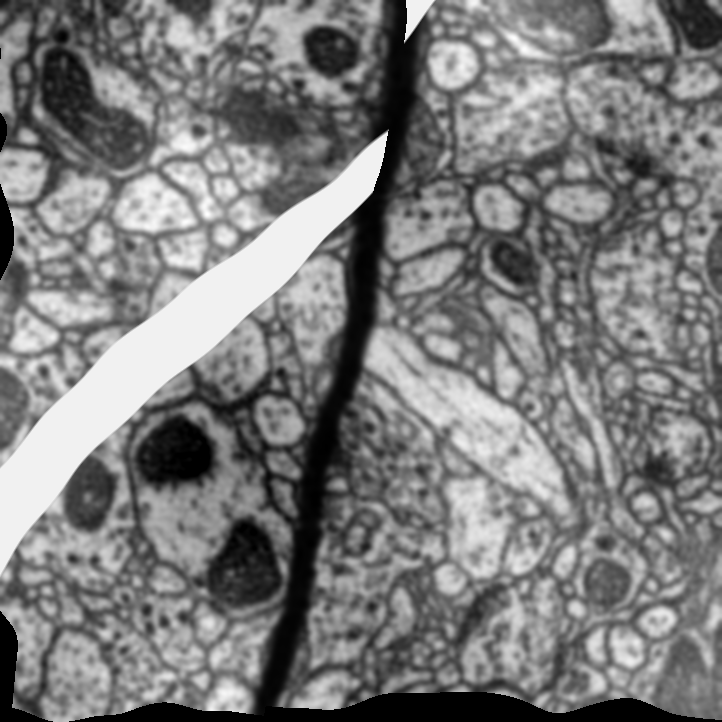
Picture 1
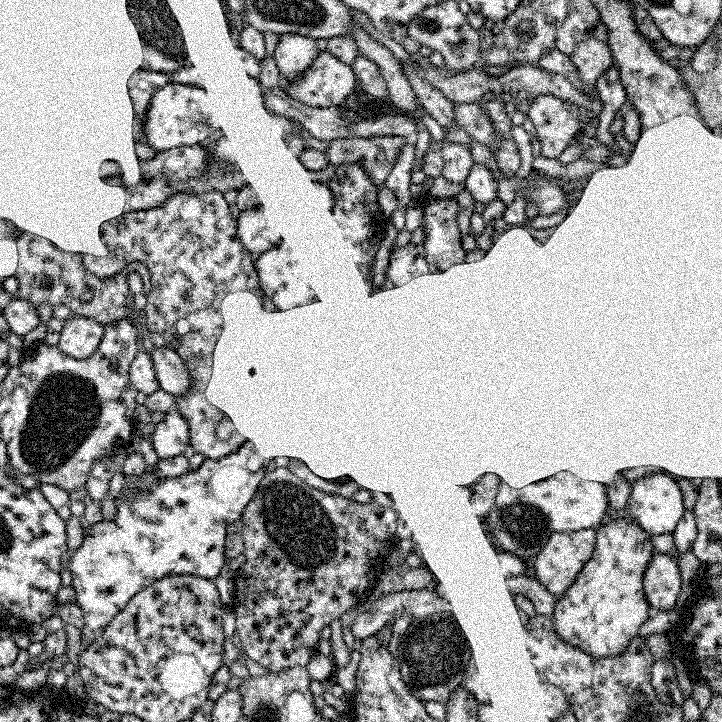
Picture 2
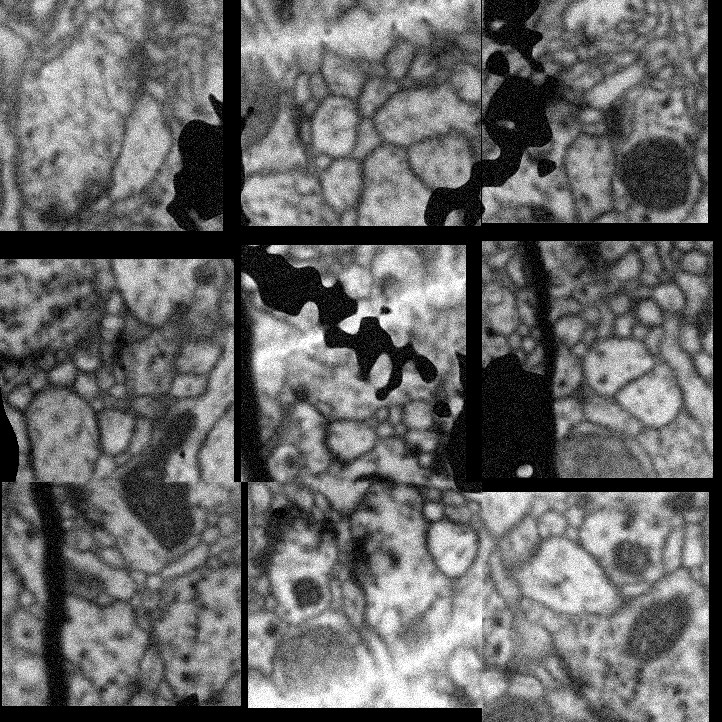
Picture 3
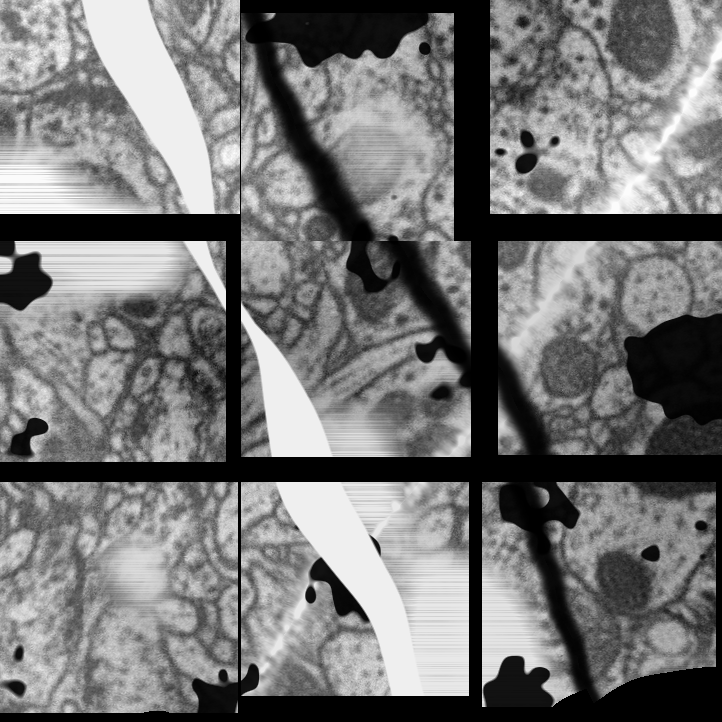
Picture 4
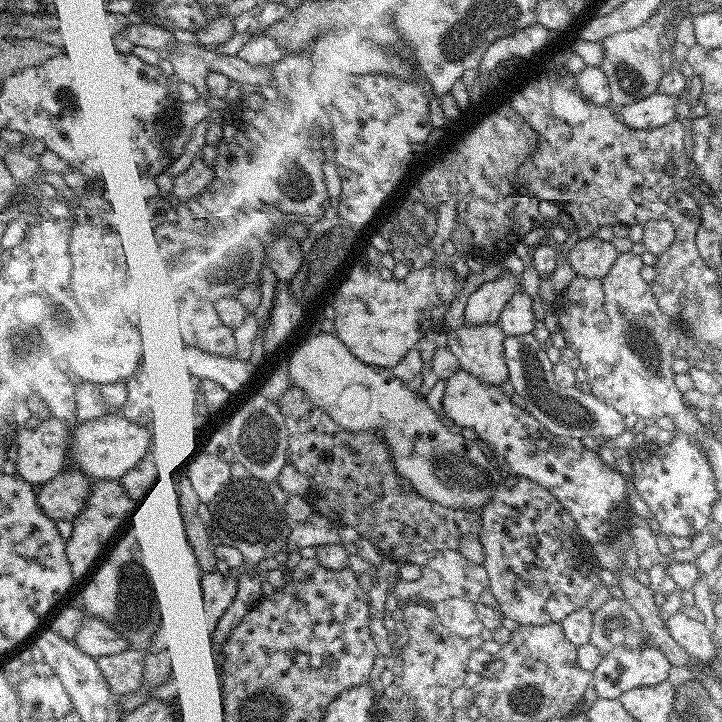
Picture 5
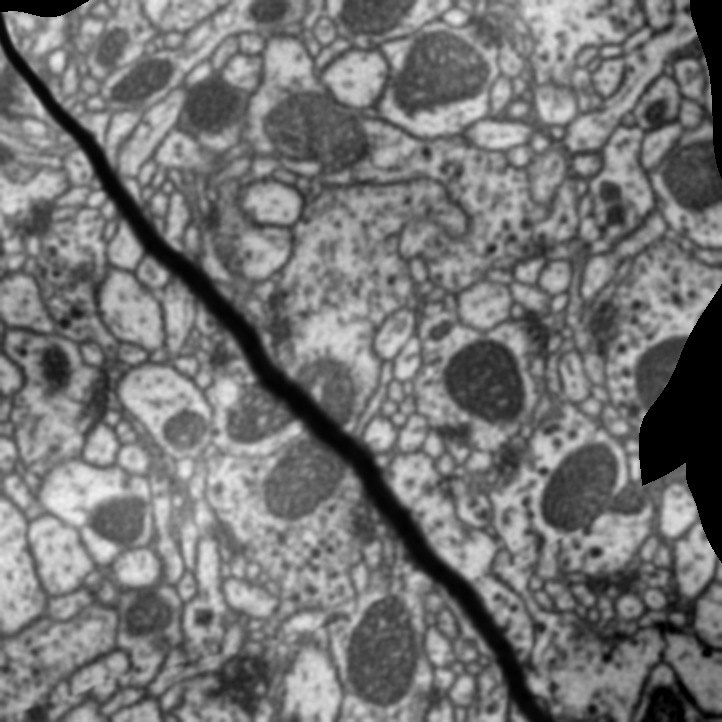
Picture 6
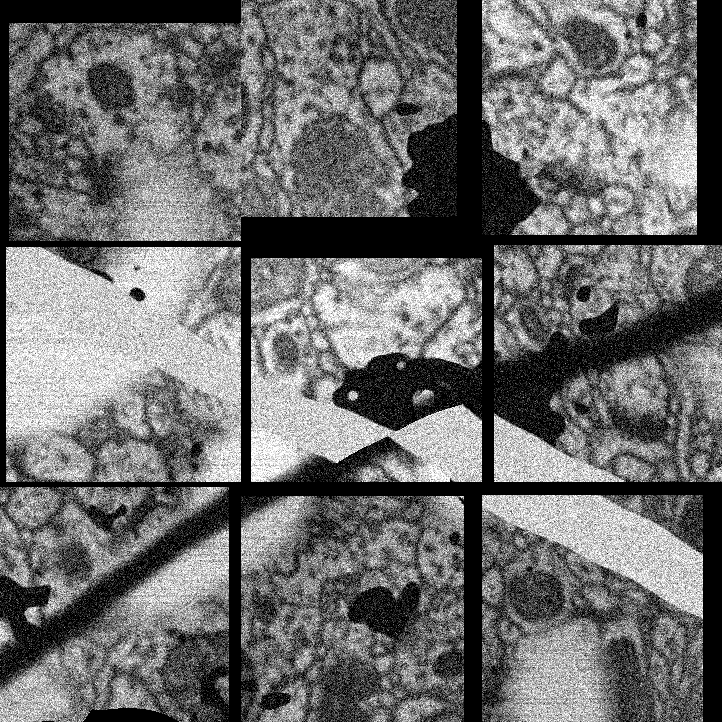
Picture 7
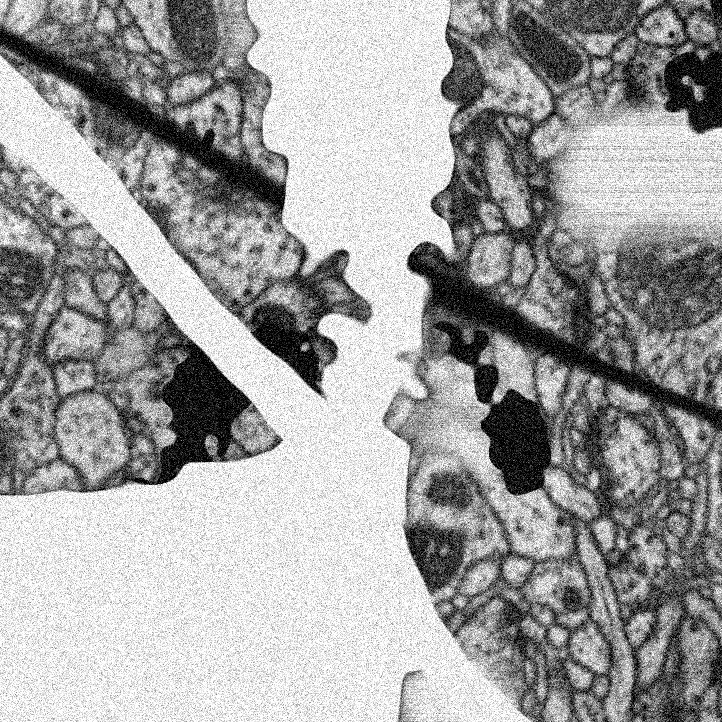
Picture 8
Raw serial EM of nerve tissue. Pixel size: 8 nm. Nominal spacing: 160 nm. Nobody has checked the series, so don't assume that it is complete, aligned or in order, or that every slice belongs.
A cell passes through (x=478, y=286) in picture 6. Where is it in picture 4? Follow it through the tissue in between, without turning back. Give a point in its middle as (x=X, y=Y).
(x=295, y=184)

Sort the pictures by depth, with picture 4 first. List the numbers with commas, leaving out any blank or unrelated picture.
4, 8, 1, 7, 5, 3, 2, 6

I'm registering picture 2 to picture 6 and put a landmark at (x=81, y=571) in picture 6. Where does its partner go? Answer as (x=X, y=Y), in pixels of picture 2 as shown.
(x=541, y=582)

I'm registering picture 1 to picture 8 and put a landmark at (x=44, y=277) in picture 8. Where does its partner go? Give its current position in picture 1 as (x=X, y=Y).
(x=142, y=143)

